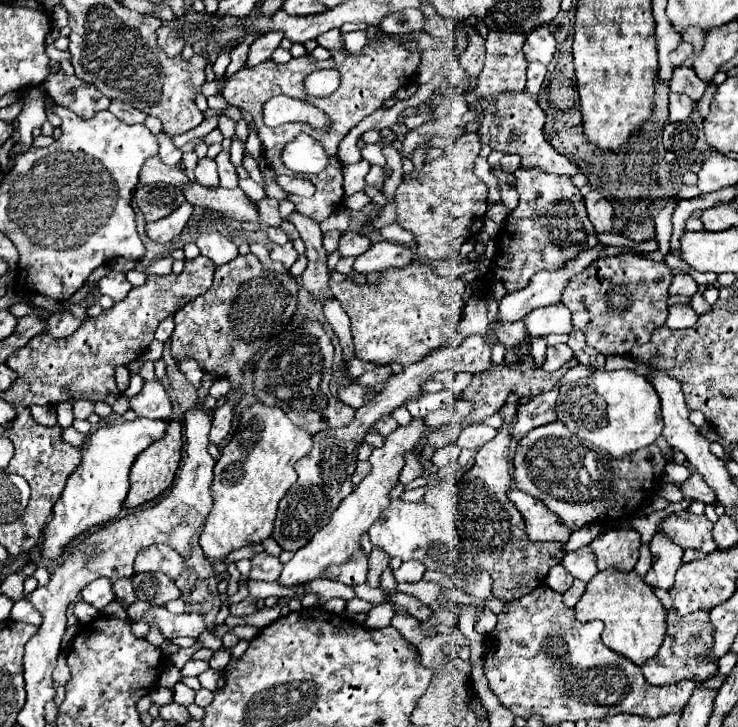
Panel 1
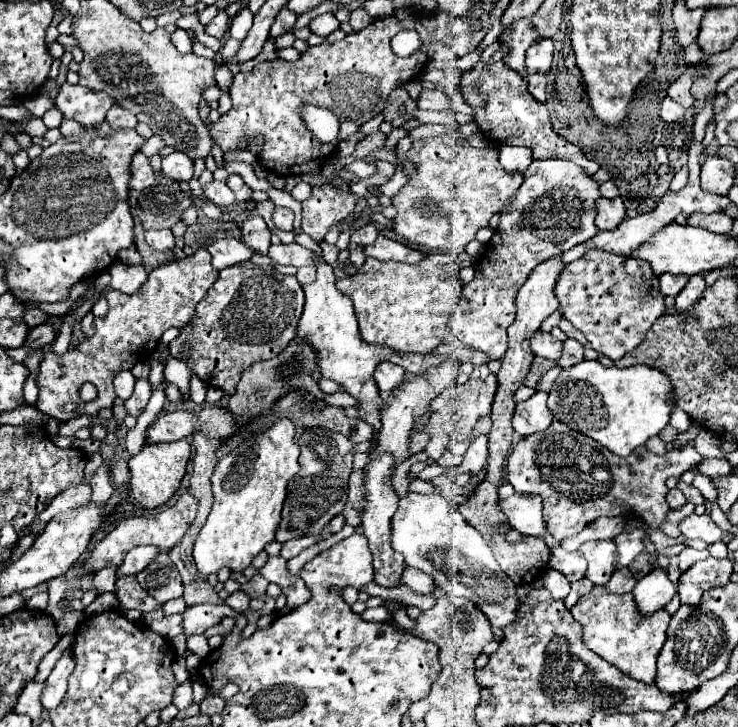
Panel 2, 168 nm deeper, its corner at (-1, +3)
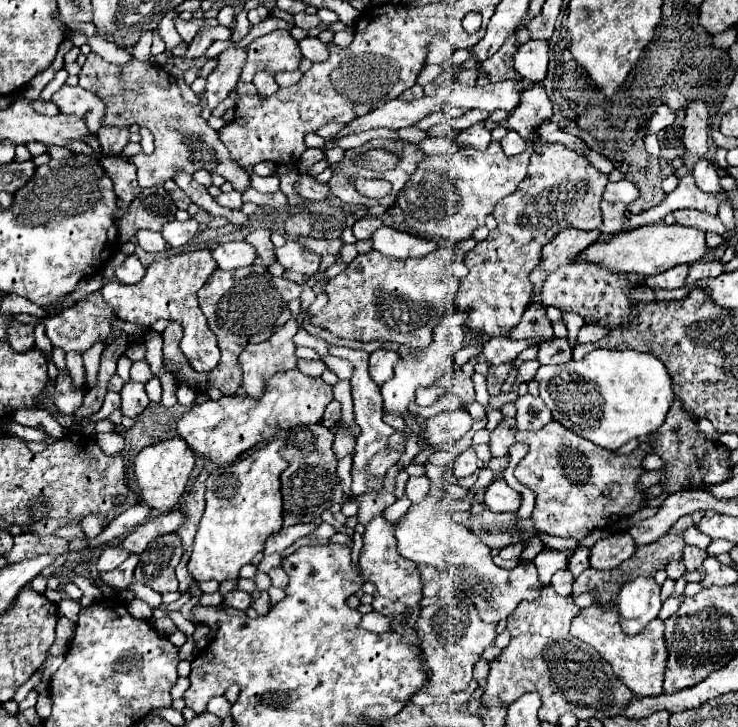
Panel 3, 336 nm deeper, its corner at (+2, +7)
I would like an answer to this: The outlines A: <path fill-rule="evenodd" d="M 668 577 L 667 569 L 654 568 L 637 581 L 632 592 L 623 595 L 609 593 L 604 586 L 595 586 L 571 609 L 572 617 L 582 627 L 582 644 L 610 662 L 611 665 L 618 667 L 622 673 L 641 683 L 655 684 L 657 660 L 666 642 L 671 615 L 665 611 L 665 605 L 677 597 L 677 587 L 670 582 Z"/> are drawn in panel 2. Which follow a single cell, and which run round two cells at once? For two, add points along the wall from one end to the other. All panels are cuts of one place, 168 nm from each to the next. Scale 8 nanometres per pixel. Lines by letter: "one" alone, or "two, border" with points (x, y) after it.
A: two, border (632, 592), (634, 604), (643, 615), (651, 615), (661, 608), (664, 609)

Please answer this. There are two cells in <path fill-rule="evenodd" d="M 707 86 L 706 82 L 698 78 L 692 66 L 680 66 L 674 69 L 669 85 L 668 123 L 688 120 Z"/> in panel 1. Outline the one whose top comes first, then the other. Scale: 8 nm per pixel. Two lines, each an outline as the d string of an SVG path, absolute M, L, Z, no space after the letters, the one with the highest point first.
M680 66L674 69L670 82L670 93L681 93L698 102L705 90L707 83L699 79L692 66Z
M681 93L669 95L669 120L668 123L686 121L696 108L695 101Z

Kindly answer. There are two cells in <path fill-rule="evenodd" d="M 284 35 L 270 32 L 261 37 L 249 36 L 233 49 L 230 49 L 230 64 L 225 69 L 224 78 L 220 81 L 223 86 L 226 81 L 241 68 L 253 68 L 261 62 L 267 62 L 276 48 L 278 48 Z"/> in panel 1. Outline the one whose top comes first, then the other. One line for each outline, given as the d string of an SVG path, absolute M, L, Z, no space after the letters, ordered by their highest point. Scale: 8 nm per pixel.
M270 32L268 35L257 37L255 42L249 46L249 54L245 60L244 68L253 68L261 62L267 62L276 48L278 48L284 35L278 32Z
M249 36L249 38L245 38L239 46L230 49L230 64L225 69L224 78L220 81L222 86L231 76L233 76L235 72L244 68L245 60L247 60L247 54L249 54L249 46L255 42L256 38L256 36Z

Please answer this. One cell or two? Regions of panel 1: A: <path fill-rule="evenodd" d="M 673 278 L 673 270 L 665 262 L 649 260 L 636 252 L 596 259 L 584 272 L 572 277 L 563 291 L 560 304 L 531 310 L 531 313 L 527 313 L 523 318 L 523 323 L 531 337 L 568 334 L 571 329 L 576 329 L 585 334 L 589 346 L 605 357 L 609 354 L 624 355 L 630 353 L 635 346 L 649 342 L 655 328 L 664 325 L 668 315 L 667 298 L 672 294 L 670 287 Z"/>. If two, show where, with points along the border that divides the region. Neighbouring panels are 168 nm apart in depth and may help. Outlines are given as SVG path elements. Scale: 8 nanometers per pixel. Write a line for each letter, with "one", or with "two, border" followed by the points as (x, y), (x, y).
A: two, border (561, 303), (570, 311), (571, 322), (574, 328)

